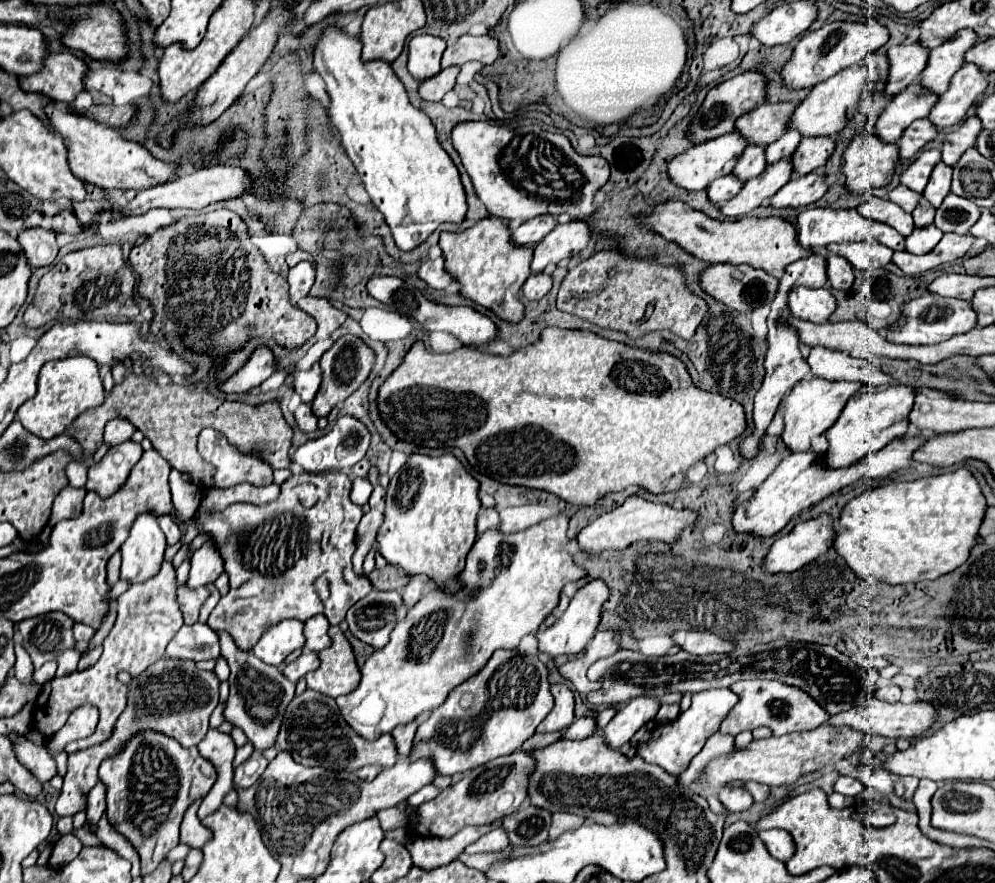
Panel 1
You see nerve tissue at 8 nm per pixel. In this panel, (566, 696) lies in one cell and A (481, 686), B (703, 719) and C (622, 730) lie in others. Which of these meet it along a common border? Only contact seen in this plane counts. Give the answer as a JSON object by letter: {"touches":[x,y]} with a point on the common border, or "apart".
{"A":{"touches":[550,709]},"B":"apart","C":"apart"}

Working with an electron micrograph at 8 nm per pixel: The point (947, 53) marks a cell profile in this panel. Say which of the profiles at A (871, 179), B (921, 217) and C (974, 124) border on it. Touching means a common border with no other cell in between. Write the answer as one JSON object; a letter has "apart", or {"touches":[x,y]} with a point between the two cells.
{"A":"apart","B":"apart","C":"apart"}

